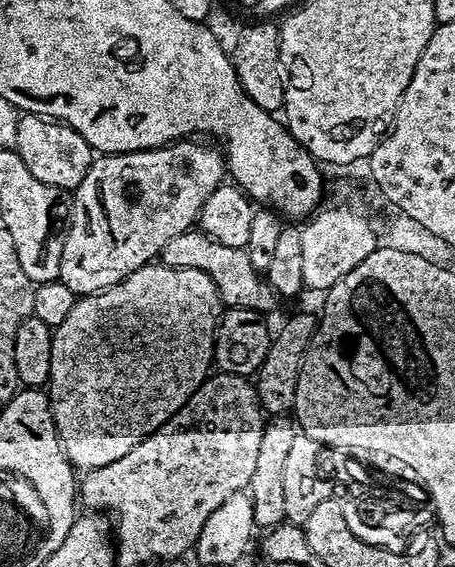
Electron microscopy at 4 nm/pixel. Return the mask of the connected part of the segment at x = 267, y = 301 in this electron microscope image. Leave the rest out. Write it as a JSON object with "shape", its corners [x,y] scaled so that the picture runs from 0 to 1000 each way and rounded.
{"shape":[[[418,406],[376,420],[376,427],[367,427],[367,434],[358,434],[349,446],[349,459],[371,473],[437,476],[455,483],[455,490],[473,497],[488,538],[497,545],[547,543],[552,549],[591,554],[613,534],[609,517],[593,504],[589,492],[578,490],[569,473],[556,466],[556,457],[541,439],[490,434],[490,427],[466,423],[453,409]]]}

